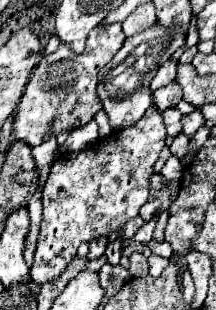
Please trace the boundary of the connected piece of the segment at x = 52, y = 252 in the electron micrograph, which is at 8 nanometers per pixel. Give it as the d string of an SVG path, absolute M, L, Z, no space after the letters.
M150 106L140 122L112 132L106 140L86 150L58 156L42 190L44 214L34 264L30 268L30 276L36 284L60 276L82 242L108 236L126 220L138 216L140 206L148 200L152 166L164 148L164 140L166 130L162 114L158 108Z

